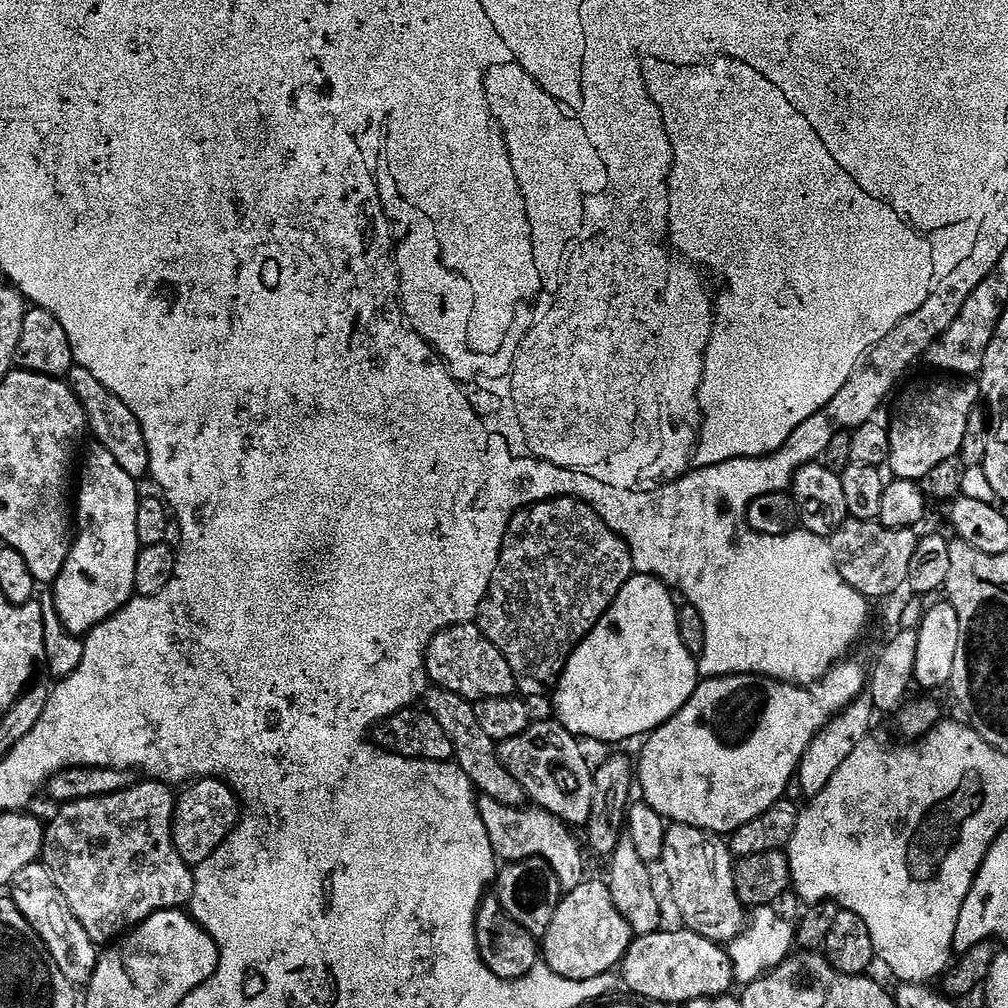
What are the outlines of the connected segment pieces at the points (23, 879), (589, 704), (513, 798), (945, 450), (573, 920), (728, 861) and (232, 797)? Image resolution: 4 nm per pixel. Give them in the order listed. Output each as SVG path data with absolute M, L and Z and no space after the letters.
M37 862L26 866L26 870L18 870L10 885L10 895L26 922L34 926L34 930L50 950L54 962L58 962L58 970L66 974L72 985L87 986L96 969L98 946L88 937L82 922L74 918L66 898L62 898L62 890L58 890L54 878L43 863Z
M633 574L622 586L622 590L618 590L614 602L606 610L606 614L602 614L602 618L592 627L587 638L572 651L564 667L564 673L560 676L560 682L554 689L554 697L556 696L555 719L571 736L583 738L585 741L587 741L586 739L601 740L604 744L616 744L619 740L632 740L635 736L644 738L655 732L657 728L661 728L671 716L678 714L678 710L682 710L682 706L686 706L686 702L694 694L702 677L697 657L692 656L690 650L686 650L686 646L682 642L682 634L678 634L678 618L676 617L678 604L675 604L672 599L674 599L672 589L663 584L658 577Z
M435 686L429 687L426 693L427 700L427 712L434 718L438 718L442 730L450 734L450 742L454 742L455 763L459 764L466 778L470 778L477 793L494 798L494 802L502 802L502 806L521 807L526 800L522 786L516 781L514 774L510 774L510 770L504 768L504 763L500 760L497 741L492 740L490 734L482 731L473 701L464 700L450 690Z
M936 378L904 396L888 428L890 458L887 467L898 480L927 481L936 466L955 461L960 455L962 438L966 438L966 422L981 403L979 383L972 378Z
M585 879L574 890L564 892L554 922L542 937L542 960L554 974L571 980L589 980L612 972L623 961L632 945L634 933L626 918L614 906L610 890L603 879Z
M672 824L666 834L662 867L672 887L672 900L684 919L683 927L724 946L743 933L746 909L734 886L734 857L719 835L694 826Z
M211 778L197 779L184 790L176 796L172 837L182 862L195 866L206 862L206 858L210 858L210 854L214 854L214 850L218 850L218 846L222 846L222 842L235 830L240 822L240 802L230 785Z

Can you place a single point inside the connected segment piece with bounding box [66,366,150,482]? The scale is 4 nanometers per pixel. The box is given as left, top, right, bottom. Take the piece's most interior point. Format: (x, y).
(109, 418)

